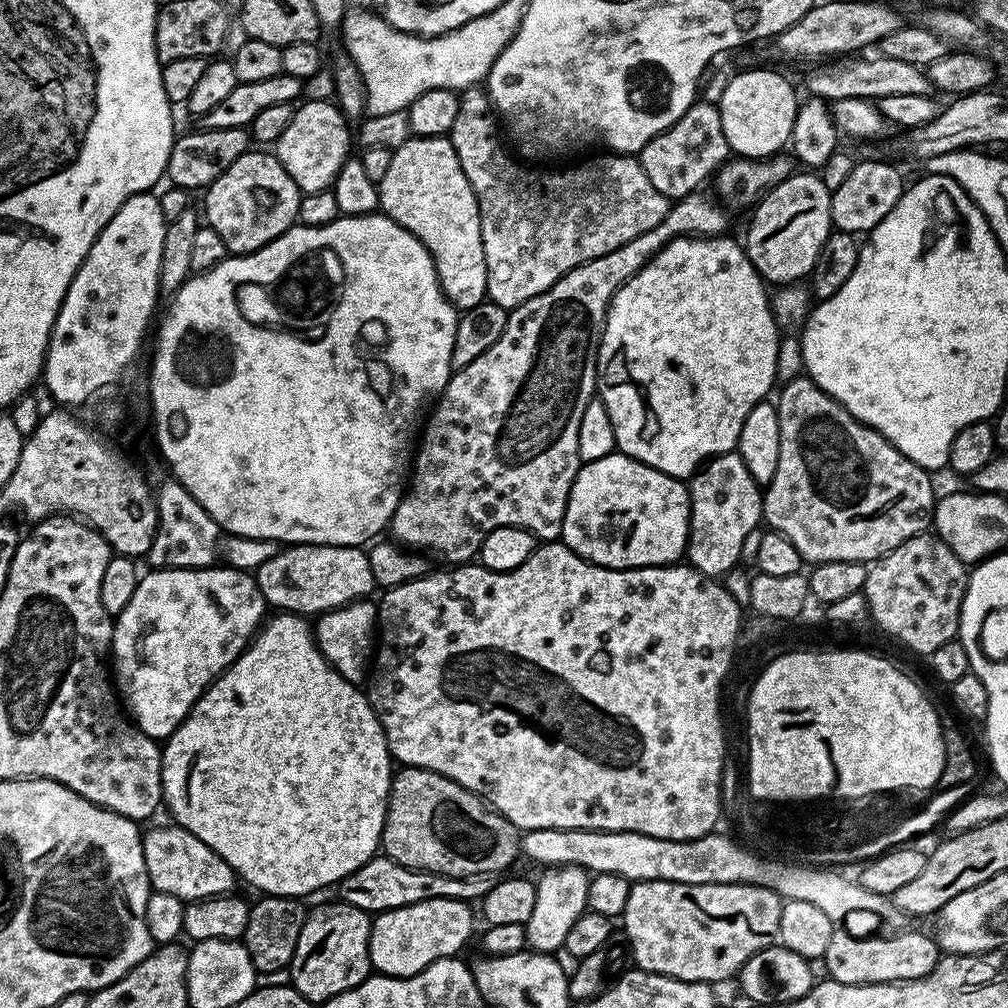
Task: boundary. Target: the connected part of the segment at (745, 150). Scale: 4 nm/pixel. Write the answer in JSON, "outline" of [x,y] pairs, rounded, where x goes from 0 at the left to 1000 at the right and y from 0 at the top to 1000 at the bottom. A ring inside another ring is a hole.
{"outline":[[[746,67],[727,74],[722,80],[714,102],[716,133],[720,133],[723,148],[734,157],[769,155],[786,137],[786,126],[792,106],[786,83],[774,71],[762,67]]]}

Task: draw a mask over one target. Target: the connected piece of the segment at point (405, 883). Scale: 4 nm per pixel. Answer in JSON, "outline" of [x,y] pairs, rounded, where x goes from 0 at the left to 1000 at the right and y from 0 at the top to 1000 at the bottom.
{"outline":[[[374,847],[364,853],[359,860],[351,863],[335,878],[336,892],[366,907],[391,903],[395,899],[407,899],[427,891],[446,891],[461,895],[475,895],[486,884],[490,876],[487,868],[482,869],[439,869],[434,865],[417,865],[414,861],[404,861],[395,855]]]}

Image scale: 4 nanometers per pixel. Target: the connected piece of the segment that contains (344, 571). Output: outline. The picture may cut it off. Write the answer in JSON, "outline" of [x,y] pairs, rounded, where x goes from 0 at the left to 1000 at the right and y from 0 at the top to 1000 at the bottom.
{"outline":[[[291,540],[279,543],[272,554],[264,554],[260,562],[252,564],[254,580],[260,589],[263,600],[274,602],[278,607],[289,607],[303,613],[313,613],[318,609],[349,599],[353,595],[368,592],[375,580],[371,565],[367,565],[367,554],[357,542],[339,542],[338,540]]]}

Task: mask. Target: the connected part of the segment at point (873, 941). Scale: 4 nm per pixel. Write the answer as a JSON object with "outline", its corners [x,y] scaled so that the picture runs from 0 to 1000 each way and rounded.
{"outline":[[[833,923],[826,924],[825,930],[823,931],[823,938],[819,938],[819,946],[815,950],[815,956],[818,956],[818,958],[821,959],[820,967],[824,969],[824,971],[835,974],[836,976],[892,976],[895,972],[910,972],[919,966],[923,966],[927,962],[927,958],[933,953],[935,941],[922,926],[920,929],[917,925],[905,924],[906,923],[893,923],[888,927],[881,927],[885,929],[865,929],[862,933],[856,933],[853,929],[844,929],[841,925],[833,925]]]}

